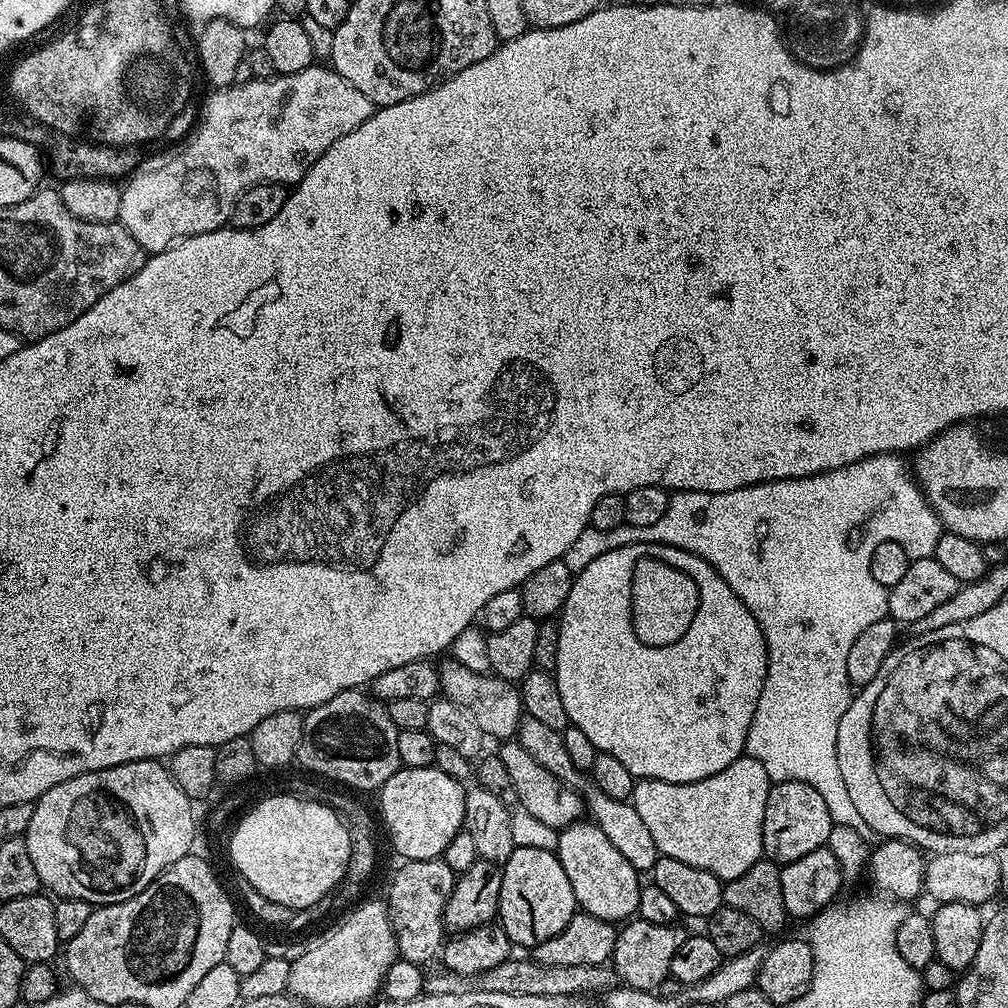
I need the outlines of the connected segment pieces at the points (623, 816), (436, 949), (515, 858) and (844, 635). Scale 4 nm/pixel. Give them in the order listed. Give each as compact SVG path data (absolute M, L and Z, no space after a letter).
M525 715L520 721L520 729L517 730L515 739L519 740L522 750L526 750L533 756L534 762L538 762L538 766L546 766L546 770L550 770L550 774L554 774L554 778L558 778L566 786L583 790L584 807L591 823L600 827L602 834L606 834L606 838L610 838L610 843L622 853L622 858L626 858L626 862L630 862L630 866L634 866L636 872L651 873L658 853L654 846L654 838L650 834L650 830L646 830L638 810L634 810L634 806L628 800L610 798L610 794L606 794L602 789L589 786L589 777L580 772L578 766L574 766L574 762L571 761L561 733L550 730L550 726L538 722L538 718L530 718Z
M442 858L434 860L404 860L401 868L392 876L392 885L388 888L386 903L392 913L392 928L396 931L396 950L399 959L409 960L415 964L427 965L427 960L437 959L446 939L444 926L444 907L456 885L457 873L446 866Z
M534 846L516 848L510 858L502 865L502 890L500 891L500 907L498 909L498 923L506 930L513 945L520 944L525 950L536 948L542 942L554 938L562 930L566 930L566 922L575 916L578 905L574 898L574 886L570 886L570 878L566 878L566 870L562 870L562 862L550 850L534 850Z
M880 452L877 456L867 456L845 468L819 472L817 476L803 476L793 480L766 480L763 484L751 484L729 492L678 492L669 495L666 514L662 514L661 520L654 522L654 526L635 528L624 523L621 528L614 530L598 530L589 526L582 530L582 534L578 534L578 538L574 538L570 550L566 550L566 554L562 558L566 562L566 566L570 566L570 570L575 574L586 570L586 566L590 566L590 562L594 562L594 558L598 558L598 554L606 554L615 548L621 548L627 544L665 544L674 546L678 550L686 550L690 554L701 556L703 560L710 562L710 566L714 566L714 570L718 570L718 574L726 582L726 586L730 586L730 590L734 590L734 594L738 594L738 598L742 598L746 610L750 610L750 614L754 614L764 635L768 651L766 678L762 686L762 694L758 698L758 706L754 710L754 718L750 722L748 737L744 743L745 753L754 757L758 762L762 762L762 766L766 766L766 774L772 784L806 782L810 786L814 786L814 790L818 790L818 794L822 794L822 798L826 798L826 810L830 810L833 825L859 832L865 842L871 841L874 833L871 828L866 826L862 814L858 814L854 802L850 802L850 790L846 790L844 768L838 758L836 743L838 734L842 731L840 719L848 712L850 685L846 674L846 658L850 655L850 646L854 646L858 634L862 634L862 630L866 630L866 626L874 626L874 622L888 616L888 589L883 588L874 579L874 574L870 574L870 558L874 554L874 546L878 546L882 542L898 542L905 546L913 546L912 544L935 546L938 538L942 535L942 525L936 512L925 500L924 492L916 483L916 477L909 461L907 464L904 460L907 459L903 455Z

